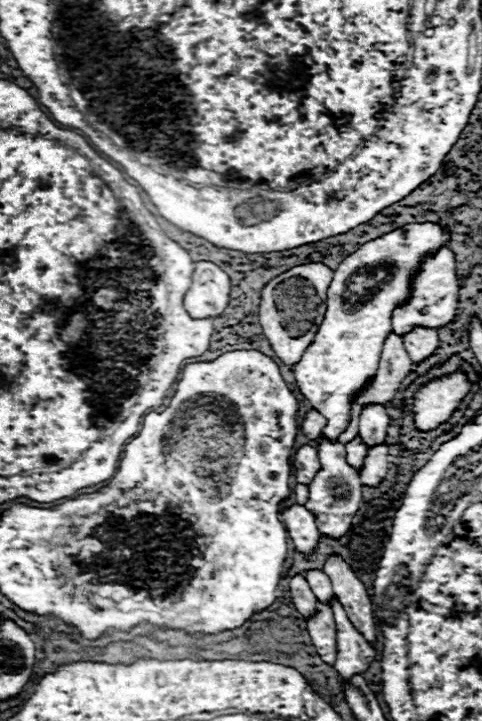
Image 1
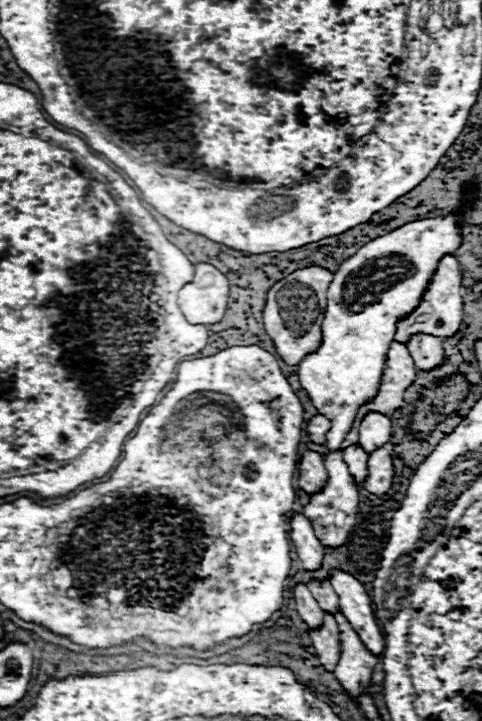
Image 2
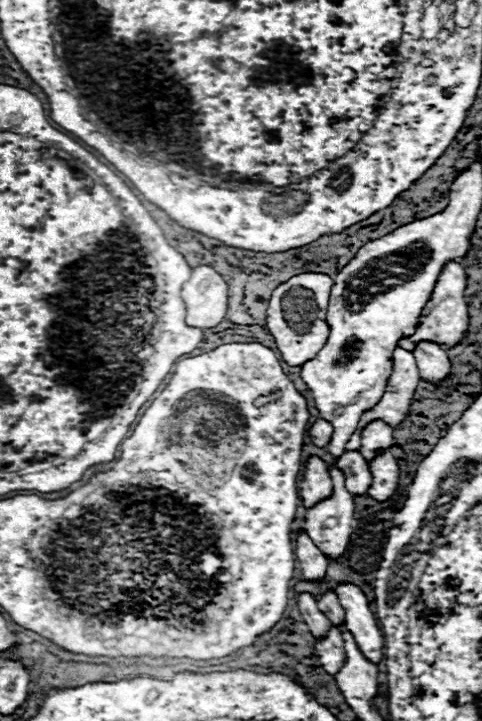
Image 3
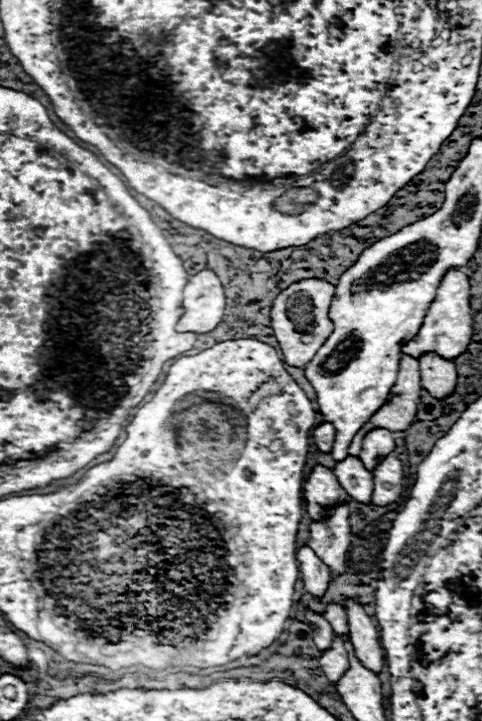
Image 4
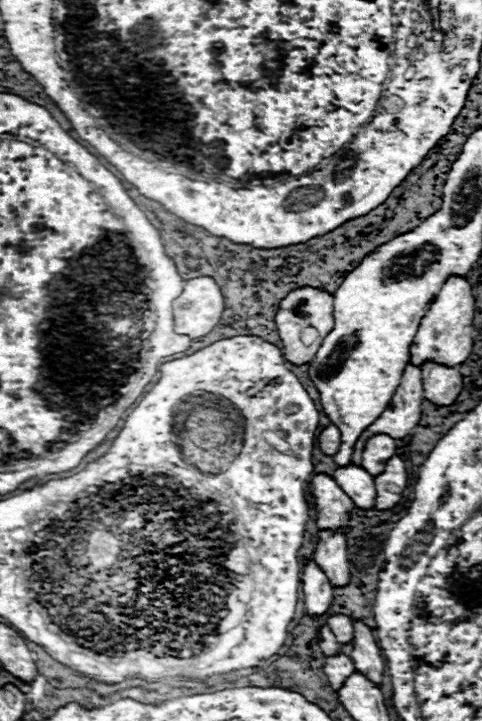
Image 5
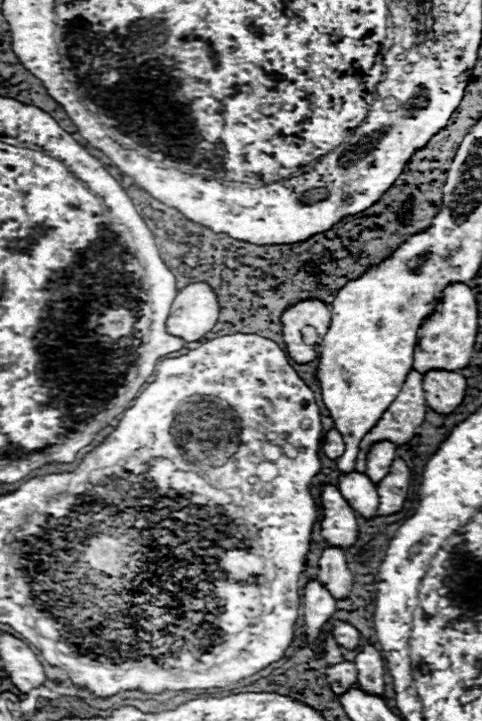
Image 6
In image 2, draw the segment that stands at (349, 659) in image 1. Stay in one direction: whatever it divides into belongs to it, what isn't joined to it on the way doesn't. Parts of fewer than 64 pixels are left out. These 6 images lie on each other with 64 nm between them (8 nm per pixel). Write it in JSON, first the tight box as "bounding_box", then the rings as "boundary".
{"bounding_box":[334,612,378,700],"boundary":[[[336,612],[334,618],[338,622],[340,646],[342,646],[342,654],[334,670],[334,676],[340,680],[344,690],[354,700],[358,694],[362,694],[370,686],[372,670],[378,662],[378,656],[366,650],[360,636],[354,632],[354,628],[350,626],[350,622],[342,612]]]}

